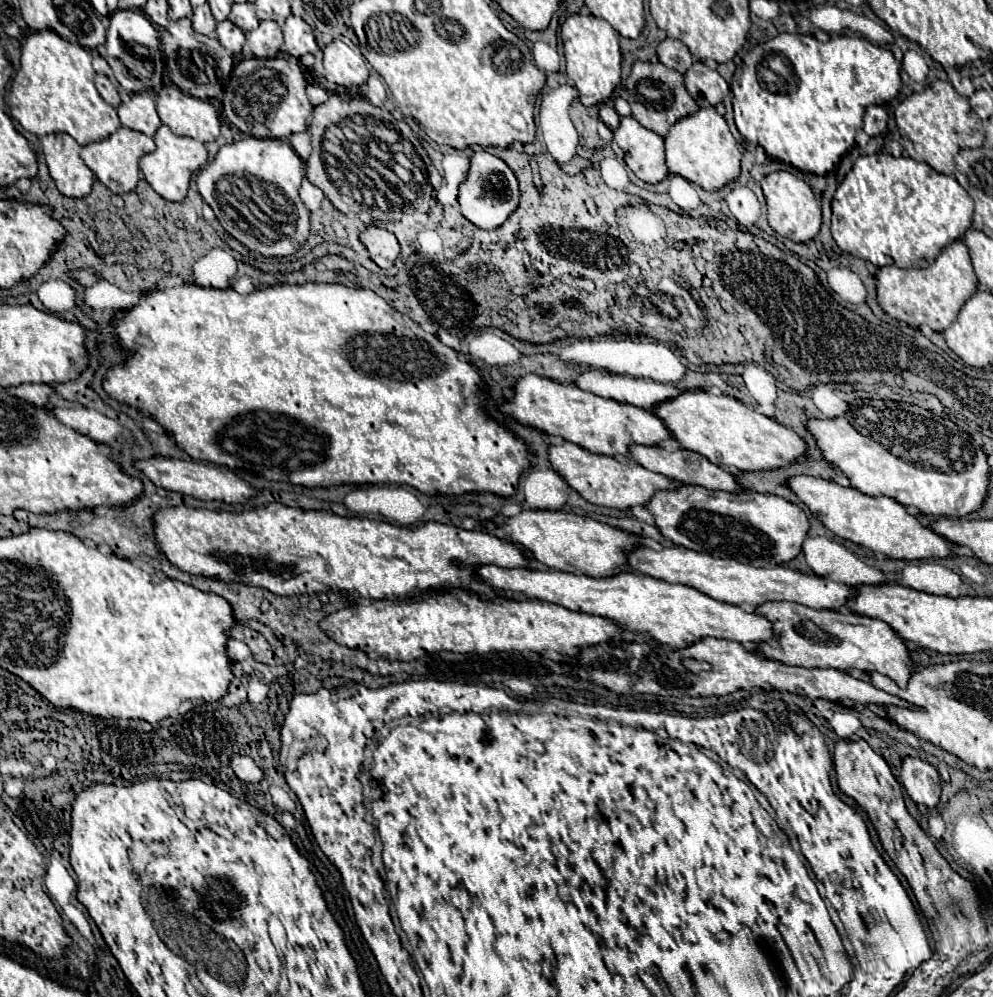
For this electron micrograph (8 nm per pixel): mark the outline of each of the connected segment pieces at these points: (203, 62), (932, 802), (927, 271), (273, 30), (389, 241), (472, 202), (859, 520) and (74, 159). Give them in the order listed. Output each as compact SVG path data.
M189 18L169 22L169 26L161 30L161 46L165 52L169 76L185 94L191 94L195 98L213 98L225 86L233 68L233 54L229 50L223 50L223 46L219 46L215 38L201 34L197 38Z
M913 756L903 758L899 778L915 804L925 804L927 808L935 808L939 804L939 774L929 762Z
M963 240L945 246L937 260L927 268L903 270L897 266L883 266L877 274L877 300L881 308L909 326L929 326L935 332L945 332L957 318L961 306L977 292L977 278L971 266L969 250Z
M263 20L257 30L247 32L247 42L257 58L275 58L283 46L283 34L277 22Z
M367 226L361 232L361 242L365 244L365 248L371 254L371 260L379 268L383 268L383 270L393 268L393 262L399 256L399 242L397 242L395 234L391 234L385 228L379 228L379 226Z
M485 150L473 152L469 164L471 164L469 174L461 182L459 196L457 196L457 200L461 204L461 214L479 228L485 228L485 230L497 228L509 218L509 214L513 214L513 210L519 204L517 178L503 160L499 160L497 156L493 156Z
M793 476L785 482L795 496L811 510L811 514L833 534L869 548L871 552L881 552L889 558L901 560L921 560L921 558L945 558L951 554L953 544L939 538L933 530L923 526L913 514L905 510L893 498L873 498L855 488L843 488L823 478L813 476Z
M47 134L41 138L51 178L61 194L83 198L91 192L93 172L81 160L81 146L69 134Z

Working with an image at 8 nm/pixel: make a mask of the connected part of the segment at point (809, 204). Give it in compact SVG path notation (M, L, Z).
M771 172L763 180L763 194L767 200L769 226L783 238L793 242L809 242L817 236L821 226L821 204L815 198L813 190L791 172Z

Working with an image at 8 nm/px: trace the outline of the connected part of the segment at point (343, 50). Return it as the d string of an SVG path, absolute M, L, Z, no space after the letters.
M333 40L323 50L323 66L325 66L325 78L329 82L341 84L345 88L361 86L369 78L367 60L361 52L351 50L345 42Z

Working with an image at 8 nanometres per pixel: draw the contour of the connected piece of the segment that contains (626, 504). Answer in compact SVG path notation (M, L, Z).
M571 442L563 444L551 444L549 450L549 462L553 470L587 502L597 504L597 506L609 506L609 508L631 508L635 504L647 504L651 494L655 490L663 488L677 488L679 484L675 480L665 478L663 474L655 474L629 458L623 456L603 456L603 454L593 454L589 450L583 450Z

